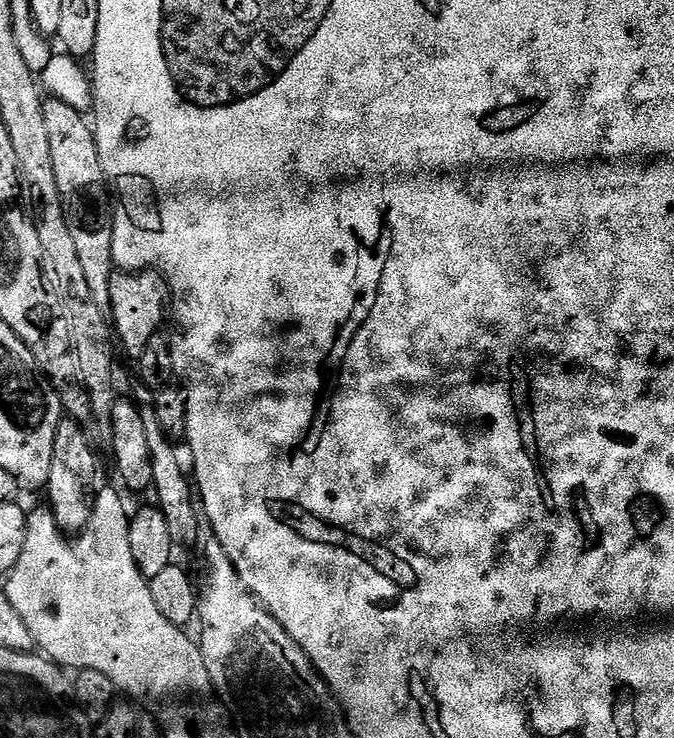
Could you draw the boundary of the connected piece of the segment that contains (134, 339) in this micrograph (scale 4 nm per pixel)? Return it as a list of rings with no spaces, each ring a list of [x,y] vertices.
[[[116,270],[110,278],[110,300],[112,310],[110,320],[114,327],[118,344],[132,355],[138,358],[150,338],[154,338],[156,332],[165,327],[164,315],[170,312],[170,289],[168,280],[158,270],[141,270],[139,272],[125,272]]]

